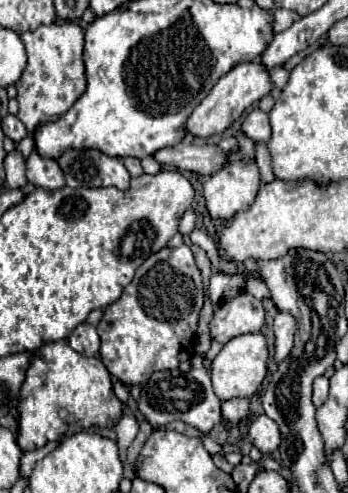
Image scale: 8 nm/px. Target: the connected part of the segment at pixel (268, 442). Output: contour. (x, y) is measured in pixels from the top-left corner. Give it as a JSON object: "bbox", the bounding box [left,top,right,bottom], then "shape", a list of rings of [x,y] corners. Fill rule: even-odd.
{"bbox":[249,414,281,454],"shape":[[[261,414],[249,428],[249,440],[255,448],[261,450],[261,454],[271,454],[281,442],[279,428],[271,418]]]}

